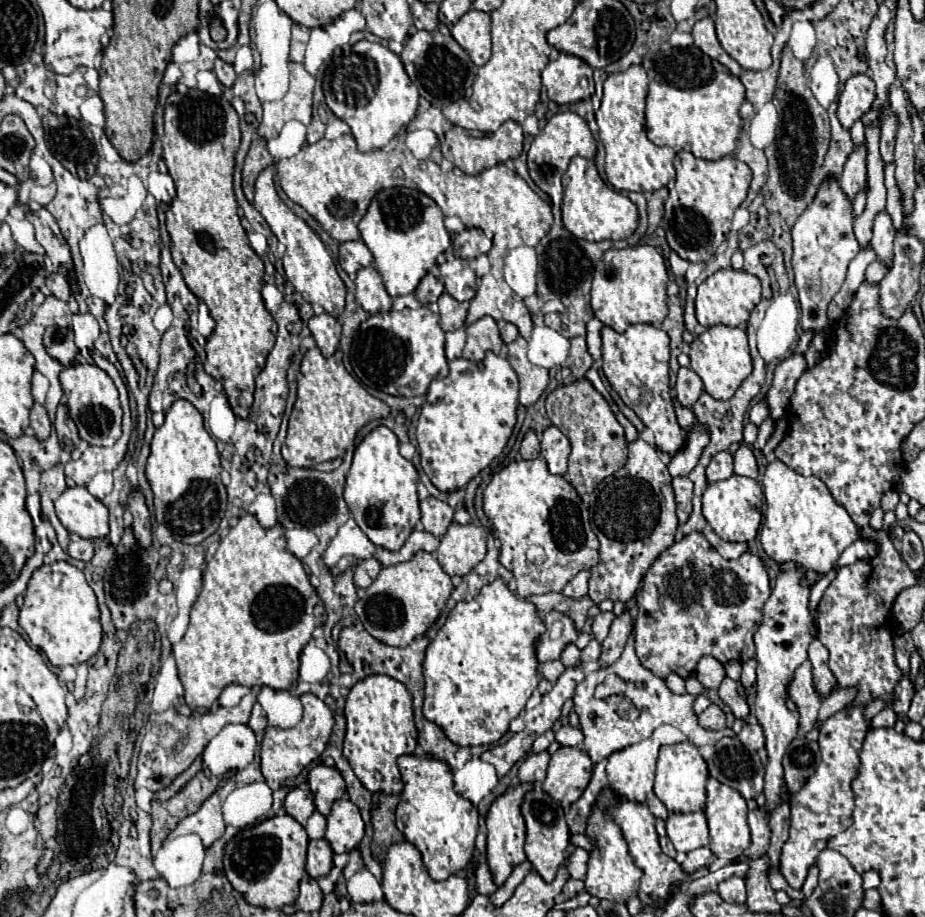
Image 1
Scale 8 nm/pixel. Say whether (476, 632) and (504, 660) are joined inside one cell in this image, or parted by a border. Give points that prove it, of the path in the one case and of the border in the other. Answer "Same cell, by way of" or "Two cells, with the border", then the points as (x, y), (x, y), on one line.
Same cell, by way of (489, 659)

